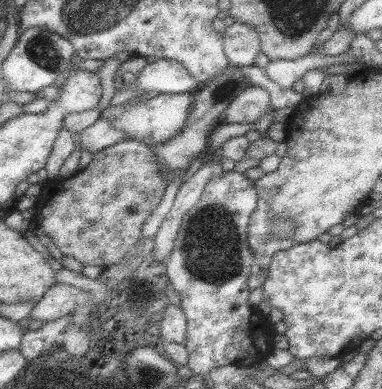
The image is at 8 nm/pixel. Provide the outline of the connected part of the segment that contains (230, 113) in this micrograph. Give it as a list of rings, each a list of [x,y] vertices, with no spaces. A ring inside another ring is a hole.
[[[251,85],[227,106],[225,117],[227,123],[255,123],[272,105],[266,89]]]

